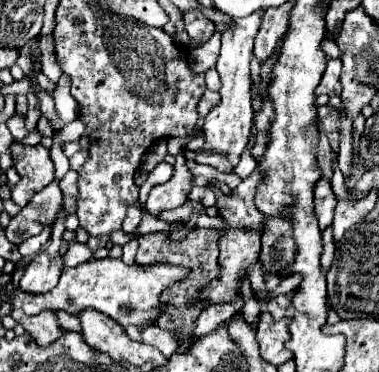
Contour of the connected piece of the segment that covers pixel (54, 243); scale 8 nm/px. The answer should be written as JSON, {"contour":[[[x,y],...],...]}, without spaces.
{"contour":[[[59,213],[57,221],[51,225],[51,241],[47,247],[43,247],[41,253],[35,255],[35,259],[25,267],[25,273],[19,281],[19,287],[27,293],[47,293],[51,291],[59,281],[61,269],[63,269],[63,259],[59,253],[59,245],[63,243],[61,235],[65,231],[63,227],[65,217]]]}

